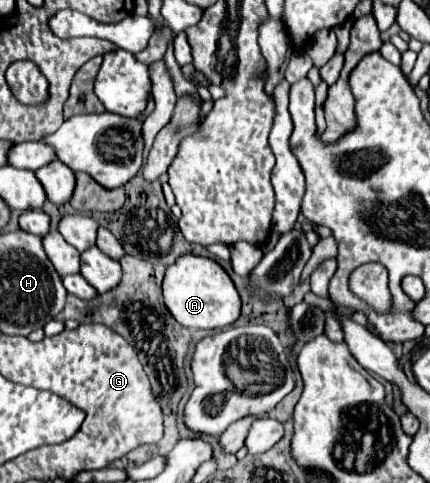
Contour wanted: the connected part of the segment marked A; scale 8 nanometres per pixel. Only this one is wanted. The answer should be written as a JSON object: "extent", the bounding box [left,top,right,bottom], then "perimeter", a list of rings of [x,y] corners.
{"extent":[163,254,241,330],"perimeter":[[[183,254],[167,268],[163,280],[163,298],[173,318],[191,330],[227,328],[241,316],[241,298],[231,276],[215,260],[195,254]]]}

